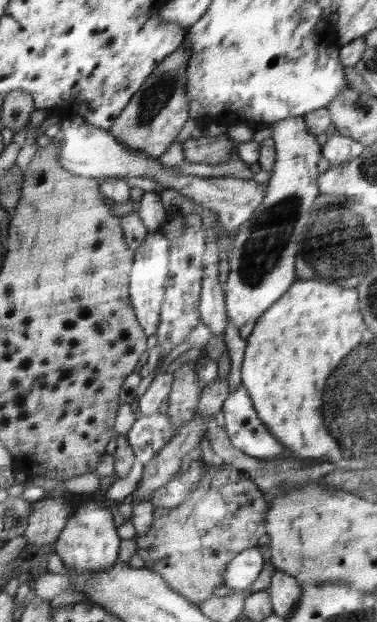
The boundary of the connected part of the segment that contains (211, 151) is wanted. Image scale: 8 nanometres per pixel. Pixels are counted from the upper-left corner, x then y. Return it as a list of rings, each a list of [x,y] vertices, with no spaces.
[[[227,134],[217,137],[190,138],[183,144],[185,160],[191,163],[217,165],[229,161],[236,144]]]

